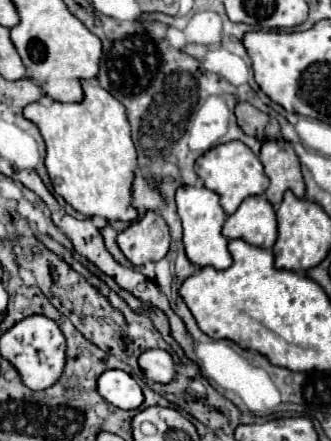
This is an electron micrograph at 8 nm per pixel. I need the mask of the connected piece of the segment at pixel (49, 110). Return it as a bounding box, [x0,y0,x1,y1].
[23,80,139,222]

